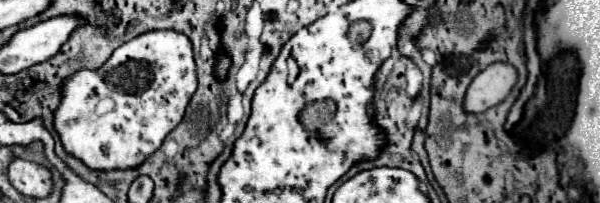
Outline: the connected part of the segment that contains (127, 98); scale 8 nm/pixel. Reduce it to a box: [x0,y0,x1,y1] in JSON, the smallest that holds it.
[53,30,197,170]

